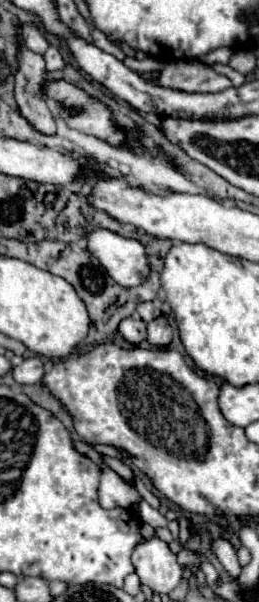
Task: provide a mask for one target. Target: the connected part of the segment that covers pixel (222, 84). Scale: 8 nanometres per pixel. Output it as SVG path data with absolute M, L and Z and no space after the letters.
M169 61L159 79L159 85L187 93L219 93L231 87L231 79L215 73L201 61Z

